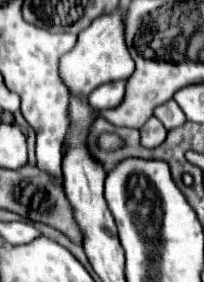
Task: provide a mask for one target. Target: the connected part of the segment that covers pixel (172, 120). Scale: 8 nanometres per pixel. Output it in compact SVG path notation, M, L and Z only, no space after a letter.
M171 99L171 101L167 101L167 103L163 103L163 105L159 105L157 109L155 109L155 117L163 123L163 127L169 131L169 129L177 129L177 127L181 127L181 125L185 125L185 115L183 115L183 111L181 111L181 107Z

